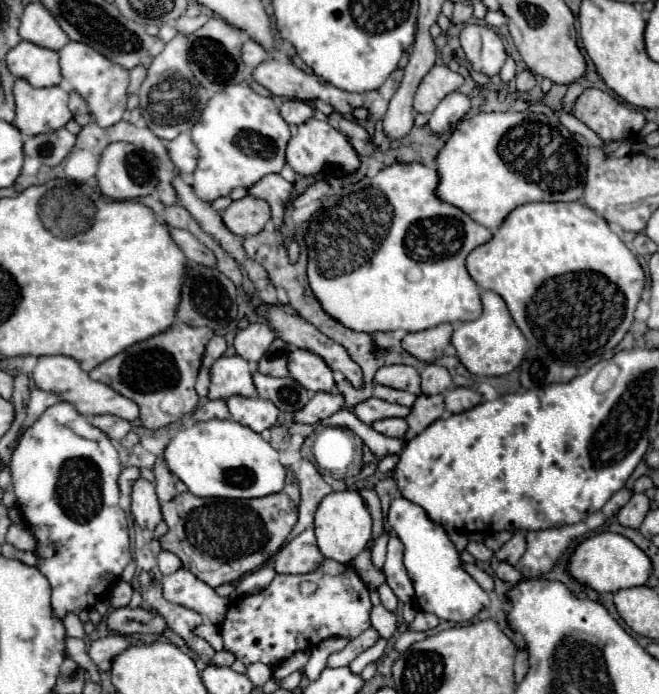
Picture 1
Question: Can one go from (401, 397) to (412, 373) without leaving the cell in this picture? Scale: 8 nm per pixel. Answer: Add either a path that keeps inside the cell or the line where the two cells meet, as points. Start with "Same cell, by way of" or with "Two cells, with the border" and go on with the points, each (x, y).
Two cells, with the border (375, 382), (386, 385), (386, 387), (409, 391), (417, 396)

